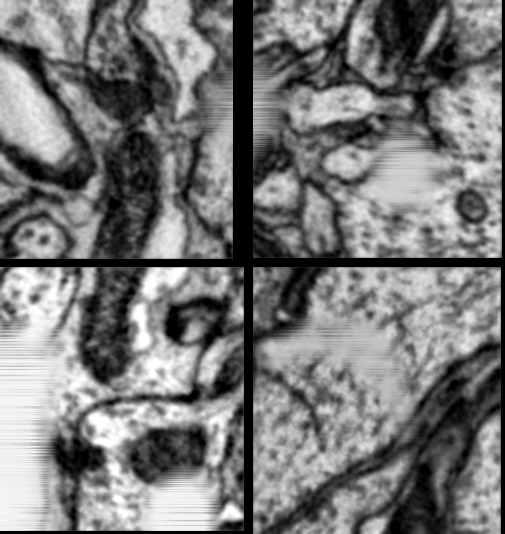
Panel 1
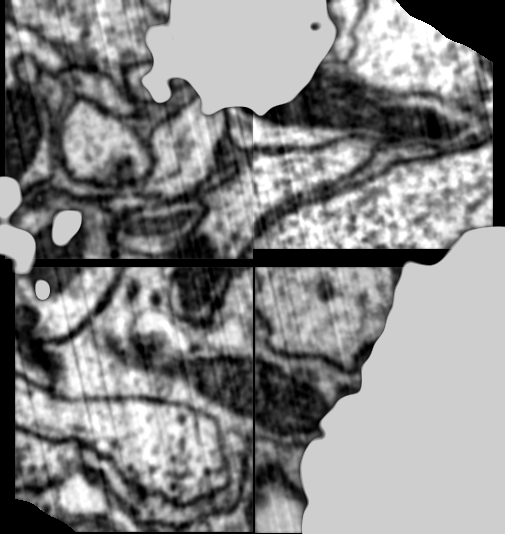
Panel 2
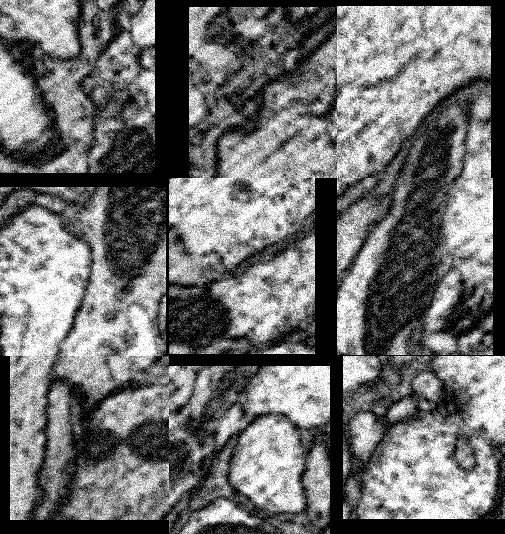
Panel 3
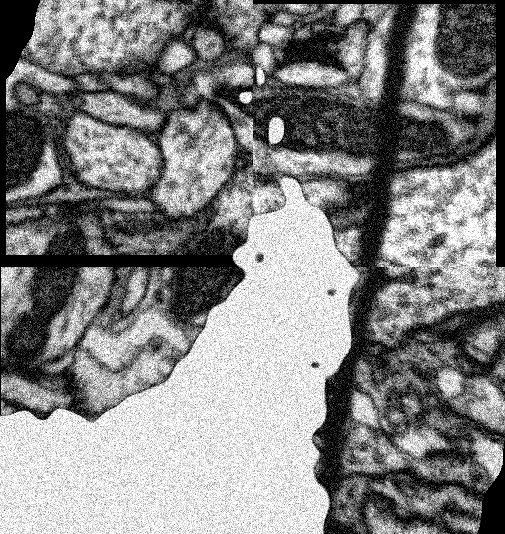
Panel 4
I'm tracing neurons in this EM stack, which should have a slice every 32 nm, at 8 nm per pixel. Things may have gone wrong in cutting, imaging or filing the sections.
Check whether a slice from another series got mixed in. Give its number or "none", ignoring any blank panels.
none

